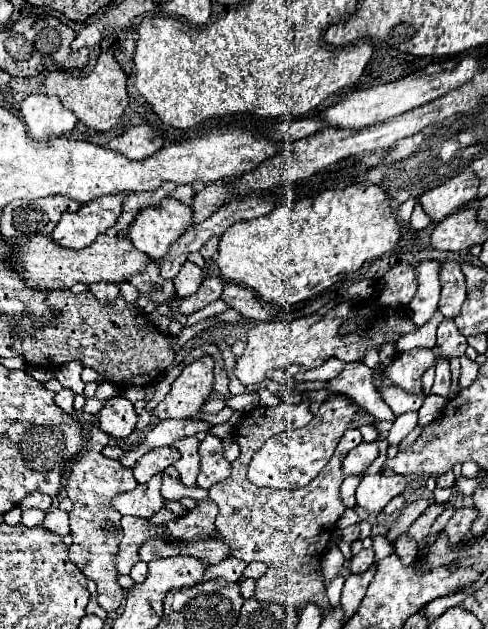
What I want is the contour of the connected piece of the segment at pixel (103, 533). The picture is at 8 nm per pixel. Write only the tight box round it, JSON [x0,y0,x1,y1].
[65,418,137,612]

